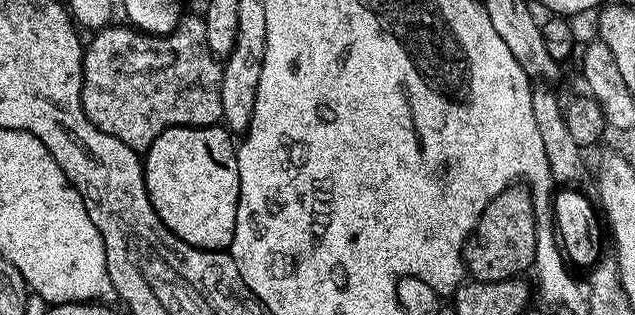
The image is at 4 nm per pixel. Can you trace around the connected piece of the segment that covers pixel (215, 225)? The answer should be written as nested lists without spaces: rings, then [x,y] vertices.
[[[168,128],[144,153],[145,189],[155,214],[183,242],[206,252],[227,250],[235,238],[239,198],[237,148],[228,128]]]

